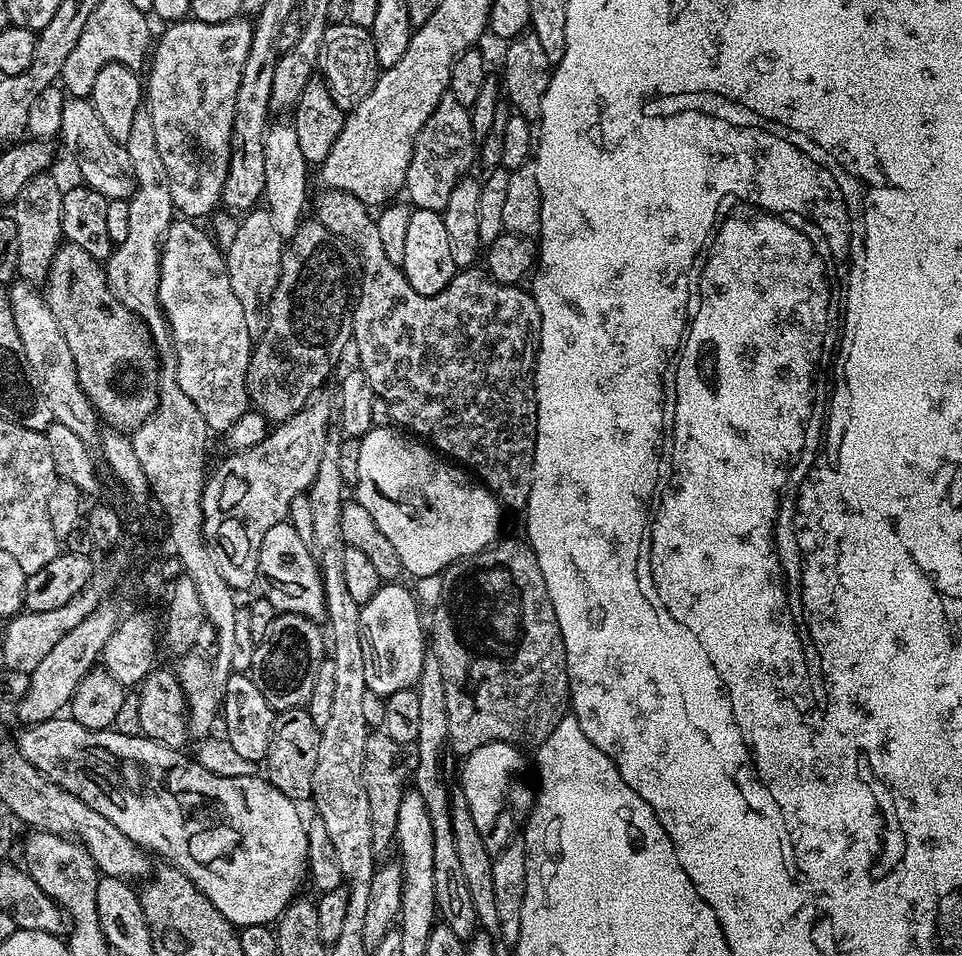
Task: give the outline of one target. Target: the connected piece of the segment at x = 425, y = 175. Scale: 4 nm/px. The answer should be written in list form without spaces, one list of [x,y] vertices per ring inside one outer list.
[[[445,94],[430,118],[422,126],[412,146],[410,166],[406,169],[404,188],[407,199],[416,208],[425,208],[443,213],[450,194],[462,176],[469,175],[468,168],[478,160],[478,141],[472,133],[472,113],[462,106],[451,94]]]

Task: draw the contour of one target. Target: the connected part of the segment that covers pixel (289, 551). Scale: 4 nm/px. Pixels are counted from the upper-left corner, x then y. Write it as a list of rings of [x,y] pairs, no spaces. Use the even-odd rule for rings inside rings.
[[[291,523],[270,526],[266,538],[262,538],[258,584],[264,587],[263,599],[269,600],[280,612],[293,612],[315,621],[325,615],[324,580],[320,577],[320,566],[300,529]]]

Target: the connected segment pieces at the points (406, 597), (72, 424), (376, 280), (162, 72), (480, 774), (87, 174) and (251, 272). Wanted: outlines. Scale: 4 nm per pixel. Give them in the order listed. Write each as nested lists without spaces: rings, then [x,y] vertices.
[[[384,582],[381,583],[380,589],[374,594],[374,598],[370,598],[370,602],[362,605],[360,610],[360,637],[362,638],[362,659],[366,666],[366,686],[369,693],[373,697],[380,696],[379,698],[386,698],[390,694],[398,694],[398,690],[406,690],[407,688],[415,688],[418,678],[422,674],[422,662],[426,655],[426,624],[420,621],[420,608],[416,605],[416,600],[412,597],[412,592],[408,588],[403,588],[400,582]]]
[[[17,279],[8,288],[8,297],[10,310],[14,314],[14,326],[18,326],[18,338],[22,338],[28,371],[40,397],[50,406],[53,421],[74,430],[84,444],[99,445],[102,421],[78,382],[74,354],[70,354],[70,346],[66,346],[66,334],[62,334],[58,318],[50,314],[50,306],[41,289],[27,280]]]
[[[337,188],[320,190],[317,196],[315,193],[314,204],[315,200],[315,219],[319,220],[322,226],[326,226],[326,230],[330,230],[330,234],[334,234],[337,240],[347,245],[353,253],[356,251],[360,255],[360,293],[358,291],[355,293],[352,305],[350,340],[354,346],[356,343],[356,356],[360,359],[357,360],[358,367],[364,371],[366,378],[370,378],[370,386],[376,391],[376,395],[384,399],[386,406],[390,406],[392,424],[415,434],[421,441],[431,445],[437,453],[451,458],[457,465],[475,473],[484,487],[492,491],[492,495],[500,501],[505,509],[527,509],[530,504],[530,490],[532,489],[532,475],[534,474],[538,443],[536,434],[536,377],[534,373],[536,371],[536,352],[540,346],[540,311],[535,295],[528,290],[523,292],[523,287],[515,284],[501,284],[500,281],[492,279],[487,271],[480,266],[457,271],[455,278],[438,294],[433,296],[418,294],[418,290],[414,290],[414,286],[410,286],[410,282],[404,277],[401,265],[390,262],[390,258],[386,258],[386,250],[382,250],[382,241],[378,239],[376,216],[373,213],[368,213],[371,212],[369,205],[354,198],[354,194],[343,192]]]
[[[185,18],[169,23],[164,33],[159,33],[154,44],[154,53],[150,58],[152,70],[146,76],[146,107],[154,118],[154,142],[158,146],[158,154],[162,158],[161,168],[164,168],[170,180],[170,193],[173,195],[175,211],[184,218],[200,218],[196,216],[208,216],[215,210],[216,204],[221,203],[224,194],[224,183],[228,173],[228,159],[232,157],[232,127],[234,126],[234,104],[238,94],[238,84],[242,82],[242,66],[246,66],[246,54],[252,41],[252,24],[247,19],[237,18],[227,20],[221,24],[202,22],[195,18]]]
[[[487,744],[471,752],[463,761],[464,784],[462,784],[462,791],[468,799],[470,814],[474,818],[474,826],[478,826],[478,834],[482,834],[482,842],[486,842],[488,851],[493,854],[502,851],[508,845],[508,841],[521,831],[529,812],[532,811],[533,789],[531,787],[529,789],[524,788],[528,784],[530,768],[524,765],[524,756],[520,752],[523,751],[514,744]]]
[[[65,99],[62,110],[62,126],[59,139],[64,140],[66,147],[72,151],[76,159],[76,168],[85,185],[108,200],[128,200],[136,189],[133,180],[132,163],[127,147],[121,141],[110,138],[110,130],[102,126],[102,118],[98,118],[98,110],[94,110],[91,99]]]
[[[257,206],[243,213],[239,220],[240,225],[237,226],[228,248],[226,247],[230,286],[242,306],[242,314],[246,317],[246,330],[253,338],[259,338],[264,334],[268,318],[268,299],[278,286],[286,240],[278,234],[267,207]]]

